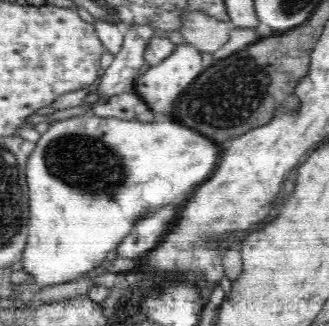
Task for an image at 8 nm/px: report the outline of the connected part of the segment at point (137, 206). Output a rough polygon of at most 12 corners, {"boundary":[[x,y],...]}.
{"boundary":[[168,118],[58,120],[27,159],[24,271],[84,277],[220,149]]}

